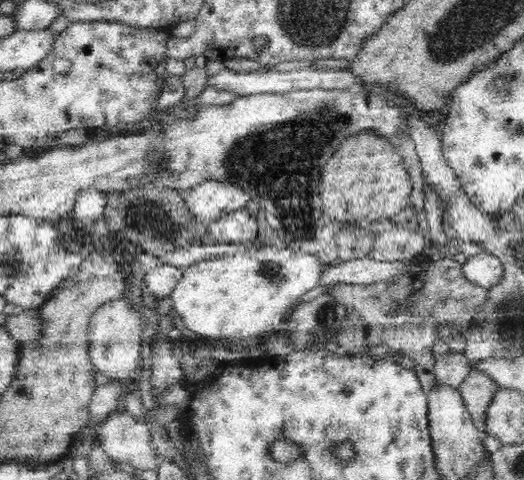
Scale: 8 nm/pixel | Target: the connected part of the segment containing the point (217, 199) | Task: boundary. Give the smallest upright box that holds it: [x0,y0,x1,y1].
[185,180,250,224]

